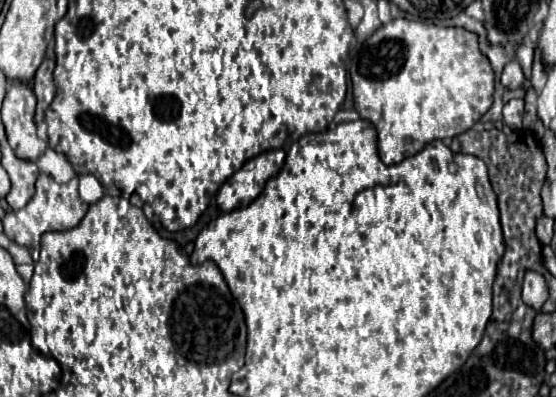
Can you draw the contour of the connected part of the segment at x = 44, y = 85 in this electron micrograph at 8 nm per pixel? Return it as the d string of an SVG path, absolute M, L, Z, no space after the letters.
M43 59L41 67L37 69L37 73L33 77L33 91L35 91L35 97L37 97L37 111L35 111L35 121L37 123L43 121L43 113L55 97L53 69L55 69L55 61L53 59Z

